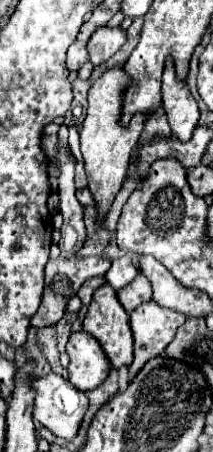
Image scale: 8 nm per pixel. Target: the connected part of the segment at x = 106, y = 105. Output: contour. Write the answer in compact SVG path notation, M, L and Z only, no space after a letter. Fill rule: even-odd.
M121 65L105 71L89 89L89 107L87 107L83 127L81 127L81 153L83 153L83 161L85 161L87 189L91 191L93 199L95 199L97 225L103 225L113 199L127 177L127 167L129 167L131 155L137 147L137 139L143 131L143 123L145 123L145 115L135 115L127 129L123 129L119 125L121 95L125 91L125 87L127 87L127 75L123 73Z

